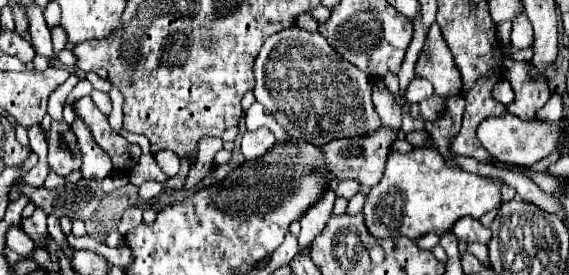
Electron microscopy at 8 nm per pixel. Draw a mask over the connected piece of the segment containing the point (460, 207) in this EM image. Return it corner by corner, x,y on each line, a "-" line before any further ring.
414,148
408,154
400,154
390,150
388,162
386,162
386,174
380,184
376,184
364,202
364,222
370,234
376,238
394,238
394,236
406,236
410,240
418,240
426,234
444,234
446,230
452,230
454,222
462,216
480,218
482,214
498,208
502,202
500,198
500,180
482,178
476,174
466,174
462,168
450,168
444,158
436,150
428,148

